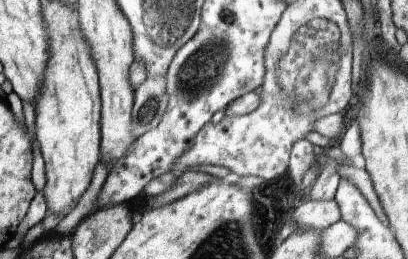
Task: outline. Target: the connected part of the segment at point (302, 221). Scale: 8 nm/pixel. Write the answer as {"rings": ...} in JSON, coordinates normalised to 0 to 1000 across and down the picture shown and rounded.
{"rings":[[[748,761],[713,846],[725,853],[733,884],[797,888],[836,849],[833,799],[821,768],[770,776]]]}

